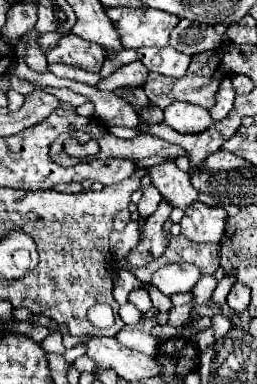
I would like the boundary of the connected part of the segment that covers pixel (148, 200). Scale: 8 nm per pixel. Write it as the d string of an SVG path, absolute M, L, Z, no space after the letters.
M149 185L145 191L143 191L143 197L141 197L141 201L137 203L137 211L139 211L139 215L141 215L141 219L145 219L145 217L149 217L155 209L157 209L157 205L159 205L159 199L162 199L161 193L157 193L157 189L153 187L153 185Z

